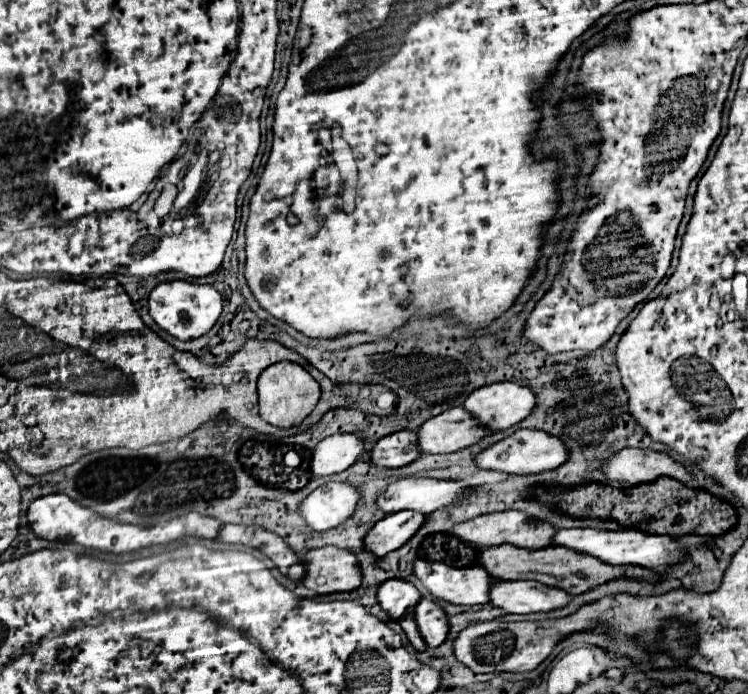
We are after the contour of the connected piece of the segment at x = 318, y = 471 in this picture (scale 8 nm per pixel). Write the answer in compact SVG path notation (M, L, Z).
M338 433L318 443L310 469L314 475L334 475L346 471L364 453L364 441L354 433Z

